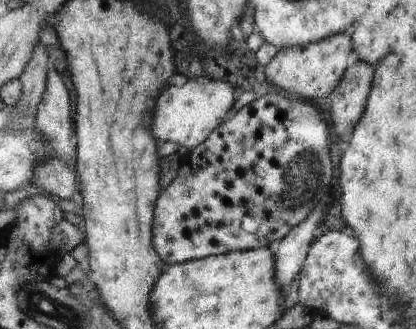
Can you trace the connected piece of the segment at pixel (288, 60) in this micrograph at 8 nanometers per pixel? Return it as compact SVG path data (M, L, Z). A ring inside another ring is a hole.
M334 36L334 40L318 40L308 46L290 46L279 49L276 56L264 68L266 80L274 84L280 90L286 90L290 94L296 94L298 98L304 96L308 102L318 102L338 86L345 76L348 64L352 56L352 44L350 36Z

